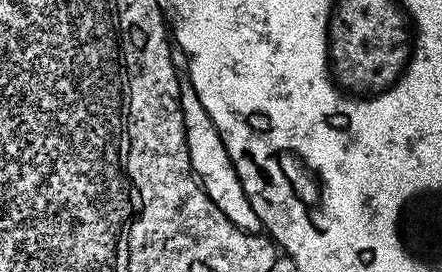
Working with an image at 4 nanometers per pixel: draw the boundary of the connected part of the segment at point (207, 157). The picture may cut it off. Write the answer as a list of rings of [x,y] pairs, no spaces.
[[[189,81],[179,82],[180,97],[182,98],[182,112],[184,113],[184,129],[186,130],[186,140],[188,141],[188,157],[190,158],[190,168],[194,170],[194,177],[202,184],[204,193],[242,231],[258,233],[263,230],[261,221],[256,217],[256,209],[248,201],[244,193],[244,185],[240,185],[240,177],[232,165],[232,157],[228,157],[228,149],[212,121],[208,117],[208,109],[200,105],[200,97],[196,97],[196,89]]]

